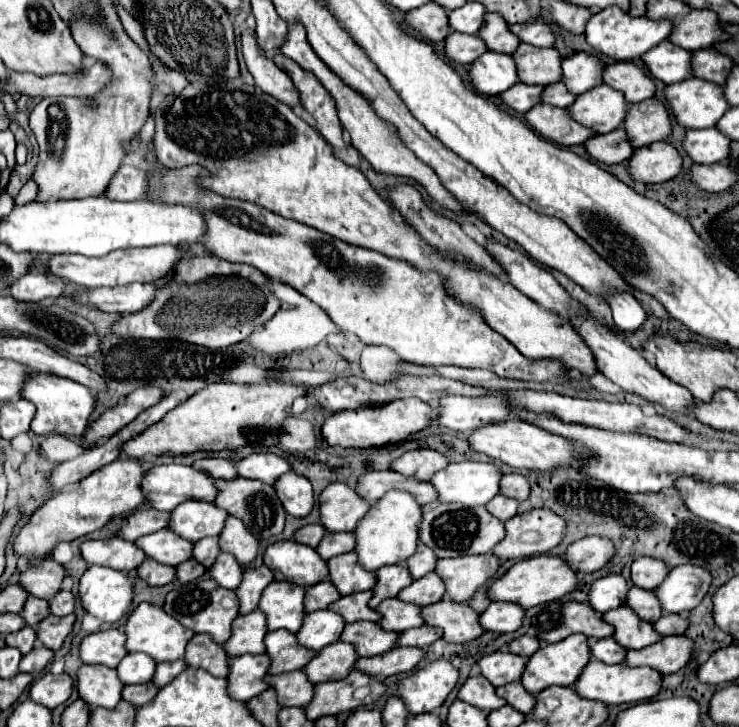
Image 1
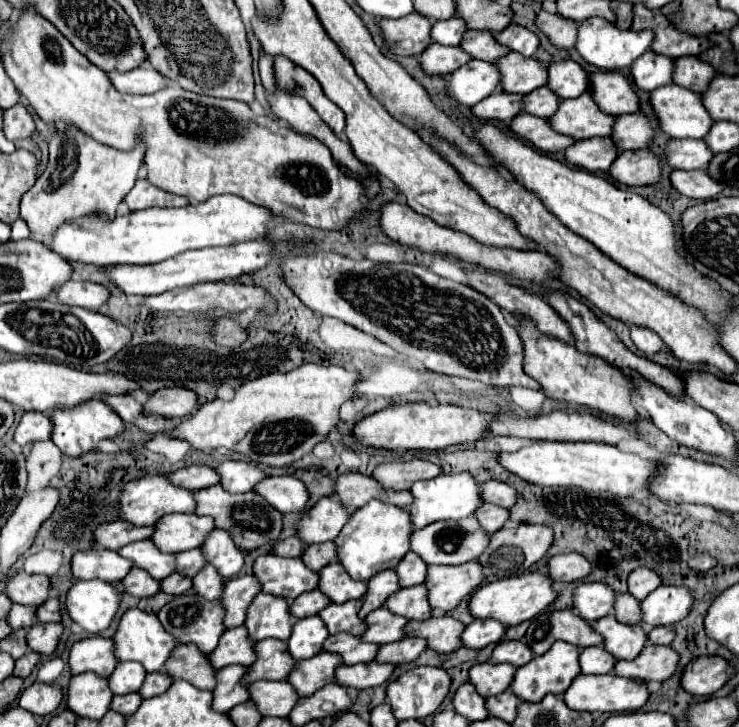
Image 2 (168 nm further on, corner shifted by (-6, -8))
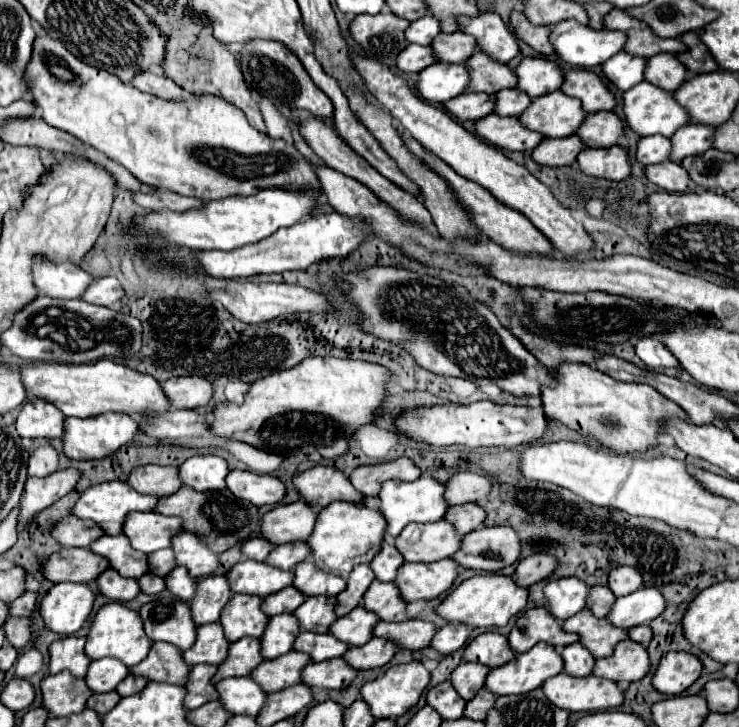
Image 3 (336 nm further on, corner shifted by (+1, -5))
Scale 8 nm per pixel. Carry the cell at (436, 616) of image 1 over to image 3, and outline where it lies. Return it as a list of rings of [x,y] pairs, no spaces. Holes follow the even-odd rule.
[[[402,620],[402,622],[394,622],[394,624],[378,622],[374,626],[372,636],[392,640],[400,648],[420,650],[430,644],[436,630],[438,628],[432,622],[424,622],[424,620]]]

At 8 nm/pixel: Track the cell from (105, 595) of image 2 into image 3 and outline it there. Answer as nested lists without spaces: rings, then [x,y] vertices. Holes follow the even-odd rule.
[[[54,584],[40,600],[38,612],[48,630],[70,636],[78,632],[92,614],[94,594],[86,584]]]

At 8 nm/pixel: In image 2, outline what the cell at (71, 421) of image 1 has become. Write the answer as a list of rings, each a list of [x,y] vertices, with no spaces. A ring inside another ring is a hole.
[[[91,399],[85,403],[79,403],[77,407],[63,407],[53,411],[51,415],[51,423],[53,423],[53,431],[51,431],[51,441],[65,453],[71,457],[83,455],[87,451],[93,451],[97,447],[97,443],[101,439],[107,437],[115,437],[123,431],[125,423],[123,419],[101,399]]]

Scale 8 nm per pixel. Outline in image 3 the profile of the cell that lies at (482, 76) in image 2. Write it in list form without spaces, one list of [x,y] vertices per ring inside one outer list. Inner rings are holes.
[[[432,64],[418,72],[418,96],[430,104],[444,104],[446,100],[468,90],[468,72],[464,64]]]

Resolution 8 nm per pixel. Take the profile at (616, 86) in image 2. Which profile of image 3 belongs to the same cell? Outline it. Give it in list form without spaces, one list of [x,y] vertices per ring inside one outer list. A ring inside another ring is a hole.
[[[570,70],[564,74],[564,82],[560,88],[566,96],[578,98],[586,112],[614,110],[616,98],[610,94],[606,84],[588,70]]]

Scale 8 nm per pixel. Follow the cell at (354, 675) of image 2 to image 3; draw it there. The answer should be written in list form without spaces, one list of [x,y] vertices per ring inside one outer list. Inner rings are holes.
[[[342,658],[310,664],[302,672],[302,684],[310,688],[324,688],[324,690],[342,690],[348,688],[350,682],[354,680],[356,670],[350,668]]]

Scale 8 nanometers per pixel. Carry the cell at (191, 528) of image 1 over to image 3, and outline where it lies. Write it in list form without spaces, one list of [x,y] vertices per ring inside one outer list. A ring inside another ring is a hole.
[[[130,512],[130,516],[126,516],[126,524],[122,524],[122,534],[128,536],[130,546],[144,554],[170,548],[172,536],[180,530],[182,522],[176,516],[156,512]]]

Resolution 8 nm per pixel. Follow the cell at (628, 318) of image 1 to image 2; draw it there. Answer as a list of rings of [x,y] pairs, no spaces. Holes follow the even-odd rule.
[[[629,327],[631,331],[631,339],[635,343],[635,347],[639,351],[643,351],[645,355],[657,353],[659,349],[663,349],[663,341],[655,331],[649,331],[647,327]]]

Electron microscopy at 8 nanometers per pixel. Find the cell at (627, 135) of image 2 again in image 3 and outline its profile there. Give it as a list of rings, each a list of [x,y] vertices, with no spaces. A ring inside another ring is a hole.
[[[614,112],[586,114],[586,120],[574,132],[588,148],[610,148],[622,136],[624,122]]]

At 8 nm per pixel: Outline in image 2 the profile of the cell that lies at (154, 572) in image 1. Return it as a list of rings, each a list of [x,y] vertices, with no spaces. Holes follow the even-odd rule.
[[[133,567],[129,575],[123,579],[125,591],[135,597],[151,597],[161,591],[161,581],[153,579],[147,571],[141,571],[139,567]]]

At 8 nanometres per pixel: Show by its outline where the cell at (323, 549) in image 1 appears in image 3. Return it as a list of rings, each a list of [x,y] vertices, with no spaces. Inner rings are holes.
[[[290,542],[276,546],[270,556],[264,560],[264,564],[274,564],[274,568],[286,568],[292,570],[298,562],[304,562],[310,558],[310,548],[306,548],[306,542]]]

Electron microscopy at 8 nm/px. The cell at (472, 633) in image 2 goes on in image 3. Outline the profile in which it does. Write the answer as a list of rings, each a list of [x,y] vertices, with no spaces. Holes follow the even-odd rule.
[[[446,624],[434,634],[434,640],[430,642],[430,648],[434,648],[440,654],[450,654],[450,652],[462,648],[466,644],[466,640],[468,640],[468,626]]]

